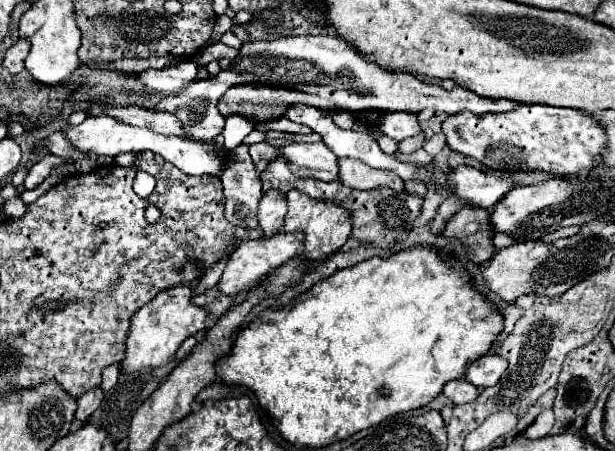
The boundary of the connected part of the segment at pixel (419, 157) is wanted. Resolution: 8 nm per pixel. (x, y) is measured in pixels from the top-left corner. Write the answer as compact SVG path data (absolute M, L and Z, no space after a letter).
M419 149L411 154L403 154L400 151L396 151L395 155L400 161L410 162L421 166L426 166L433 161L423 149Z

